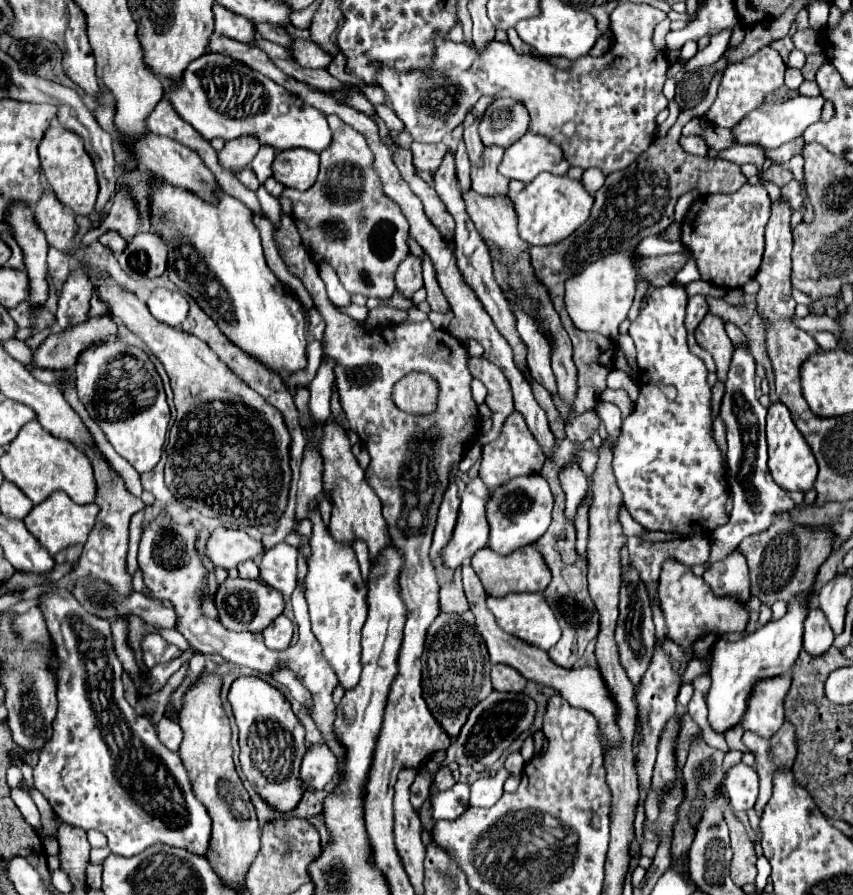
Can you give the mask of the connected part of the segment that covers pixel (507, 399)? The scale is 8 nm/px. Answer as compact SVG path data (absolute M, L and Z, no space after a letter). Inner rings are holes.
M484 356L468 358L468 370L470 374L480 380L488 394L486 394L486 404L492 410L492 430L482 434L482 442L492 442L496 434L500 434L504 420L514 412L512 404L512 390L506 380L506 376L496 368L492 362L488 362Z

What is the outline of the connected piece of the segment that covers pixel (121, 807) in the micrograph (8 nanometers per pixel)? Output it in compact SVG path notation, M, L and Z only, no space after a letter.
M46 580L44 586L48 588L48 592L40 594L38 608L40 608L46 624L48 624L48 632L50 632L54 648L56 648L56 658L58 658L58 664L60 664L60 672L56 672L58 674L58 714L56 714L56 720L52 724L52 730L54 730L52 738L48 740L48 744L44 744L44 748L40 752L40 762L34 768L34 786L36 786L36 790L40 790L44 794L44 798L50 802L50 806L54 808L54 812L66 824L80 826L84 830L92 830L94 828L94 830L104 832L106 838L108 838L108 848L114 854L134 856L134 854L140 854L142 850L146 850L150 844L164 842L164 844L170 844L170 846L184 848L184 850L188 850L192 854L206 856L208 854L210 836L212 836L212 820L208 818L208 810L204 808L204 804L200 800L196 800L196 796L192 792L192 786L190 786L190 780L188 780L188 774L184 772L180 756L176 752L170 752L166 746L162 746L160 740L158 740L158 736L156 736L156 728L146 718L138 716L134 712L134 708L126 702L126 698L124 698L124 686L122 686L122 672L124 672L124 668L120 666L120 660L118 660L118 656L114 652L112 630L110 630L108 620L98 618L94 614L86 614L84 608L80 606L80 602L66 588L54 588L50 580Z

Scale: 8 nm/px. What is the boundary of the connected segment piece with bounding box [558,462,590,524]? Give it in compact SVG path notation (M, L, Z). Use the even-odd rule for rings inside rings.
M568 462L558 472L558 480L566 494L566 510L564 512L566 512L568 520L574 524L576 508L580 506L580 500L584 500L584 496L590 494L590 480L586 478L586 474L582 472L578 462Z

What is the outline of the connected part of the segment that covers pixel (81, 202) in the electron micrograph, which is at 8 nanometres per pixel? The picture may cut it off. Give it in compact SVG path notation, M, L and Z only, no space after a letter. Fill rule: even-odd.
M52 124L38 146L38 154L40 154L44 176L48 178L48 184L52 186L56 198L62 204L70 206L74 214L90 216L96 204L96 196L98 196L98 182L96 182L92 158L84 150L80 136L76 136L74 132L68 132L60 124Z

